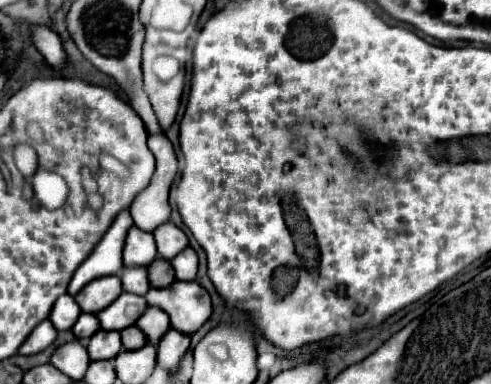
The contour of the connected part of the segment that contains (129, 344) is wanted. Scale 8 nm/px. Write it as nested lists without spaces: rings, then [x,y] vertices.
[[[129,326],[129,328],[121,330],[121,338],[123,338],[123,346],[127,350],[139,350],[141,346],[147,344],[145,334],[137,326]]]

